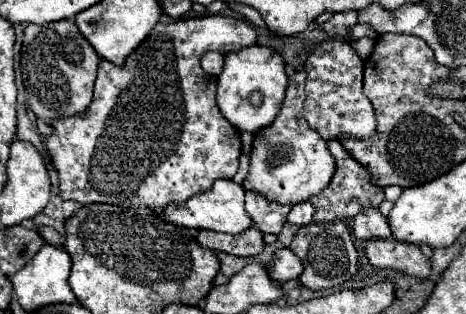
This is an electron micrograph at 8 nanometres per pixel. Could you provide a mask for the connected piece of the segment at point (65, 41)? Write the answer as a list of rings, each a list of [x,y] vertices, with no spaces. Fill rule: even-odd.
[[[73,20],[49,22],[43,26],[27,24],[21,48],[21,70],[29,108],[39,120],[53,124],[55,120],[83,114],[93,100],[97,68],[99,56],[75,28]]]

